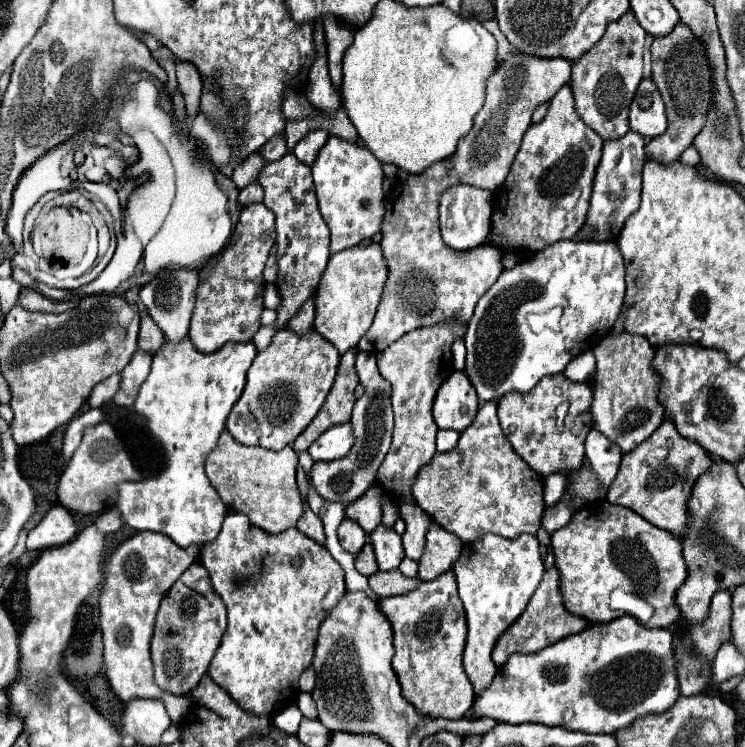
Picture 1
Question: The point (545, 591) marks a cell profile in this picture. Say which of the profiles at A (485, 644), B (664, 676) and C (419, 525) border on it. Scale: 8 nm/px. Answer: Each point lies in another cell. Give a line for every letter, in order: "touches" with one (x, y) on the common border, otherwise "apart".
A: touches (514, 621)
B: touches (544, 647)
C: apart

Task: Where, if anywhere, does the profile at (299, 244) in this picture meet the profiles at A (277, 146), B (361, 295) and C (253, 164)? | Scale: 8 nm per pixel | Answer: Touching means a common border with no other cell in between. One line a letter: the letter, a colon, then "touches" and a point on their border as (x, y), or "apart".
A: touches (276, 159)
B: touches (321, 276)
C: touches (259, 171)

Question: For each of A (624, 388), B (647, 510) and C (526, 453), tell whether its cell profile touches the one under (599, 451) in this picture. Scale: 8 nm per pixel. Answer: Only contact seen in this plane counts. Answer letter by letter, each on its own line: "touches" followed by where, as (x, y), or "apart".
A: touches (608, 439)
B: touches (614, 477)
C: touches (585, 440)

